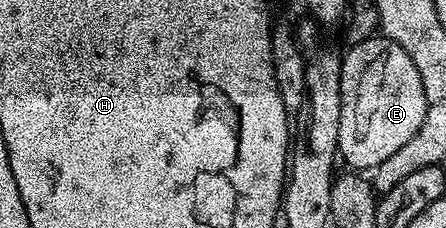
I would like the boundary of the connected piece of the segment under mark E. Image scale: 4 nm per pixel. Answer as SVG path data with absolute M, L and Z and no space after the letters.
M373 35L355 42L357 45L347 54L343 54L340 62L340 94L342 95L342 111L338 127L338 150L345 166L356 171L371 171L382 159L390 159L398 147L405 145L422 127L428 110L426 91L422 87L422 75L418 75L418 67L414 67L414 59L398 47L398 43L383 35Z

